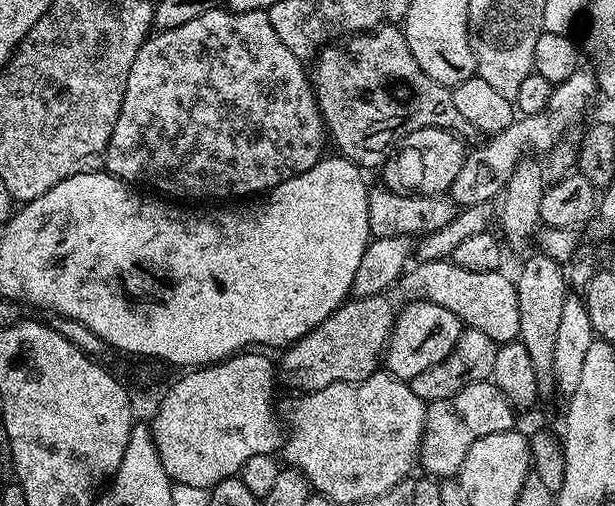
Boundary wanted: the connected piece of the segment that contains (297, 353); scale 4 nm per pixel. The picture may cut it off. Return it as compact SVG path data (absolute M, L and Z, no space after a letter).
M451 260L422 262L413 265L390 292L345 301L318 328L281 353L284 355L280 362L278 358L279 369L281 366L286 376L296 377L299 389L304 392L321 390L335 382L366 380L381 369L388 339L396 325L396 302L405 300L423 300L450 308L465 327L486 332L498 344L514 342L520 337L518 292L511 277L507 278L500 270L466 272L466 268L458 268Z

